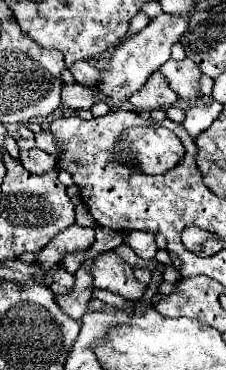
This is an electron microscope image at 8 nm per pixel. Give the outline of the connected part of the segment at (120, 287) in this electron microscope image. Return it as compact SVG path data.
M106 251L104 255L96 257L90 273L94 277L94 287L98 289L108 289L126 297L128 301L140 301L144 297L146 285L136 281L134 267L122 261L116 251Z

